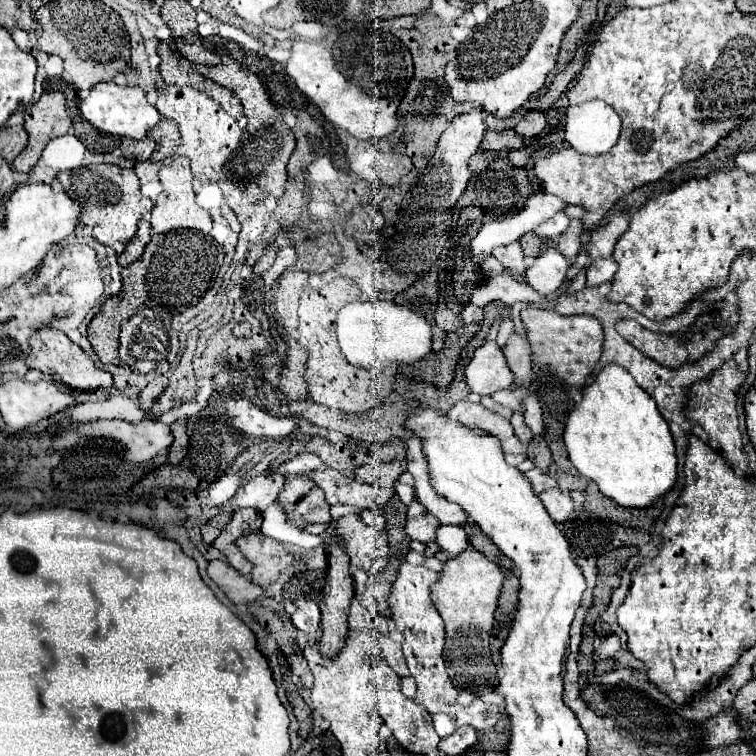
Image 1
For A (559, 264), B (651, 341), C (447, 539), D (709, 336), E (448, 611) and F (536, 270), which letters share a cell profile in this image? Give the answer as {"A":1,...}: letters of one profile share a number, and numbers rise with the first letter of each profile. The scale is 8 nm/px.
{"A":1,"B":2,"C":3,"D":2,"E":4,"F":1}

